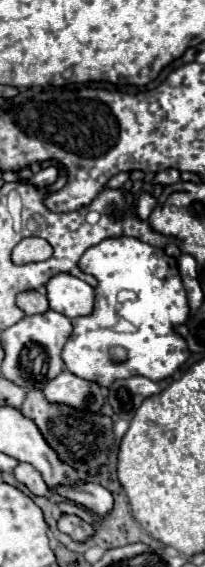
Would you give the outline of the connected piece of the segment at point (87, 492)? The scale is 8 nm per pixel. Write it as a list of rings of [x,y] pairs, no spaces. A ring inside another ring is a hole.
[[[77,481],[77,483],[73,483],[73,487],[55,487],[53,491],[59,497],[71,499],[77,505],[81,505],[101,517],[105,517],[113,507],[111,493],[105,487],[91,483],[91,481]]]

